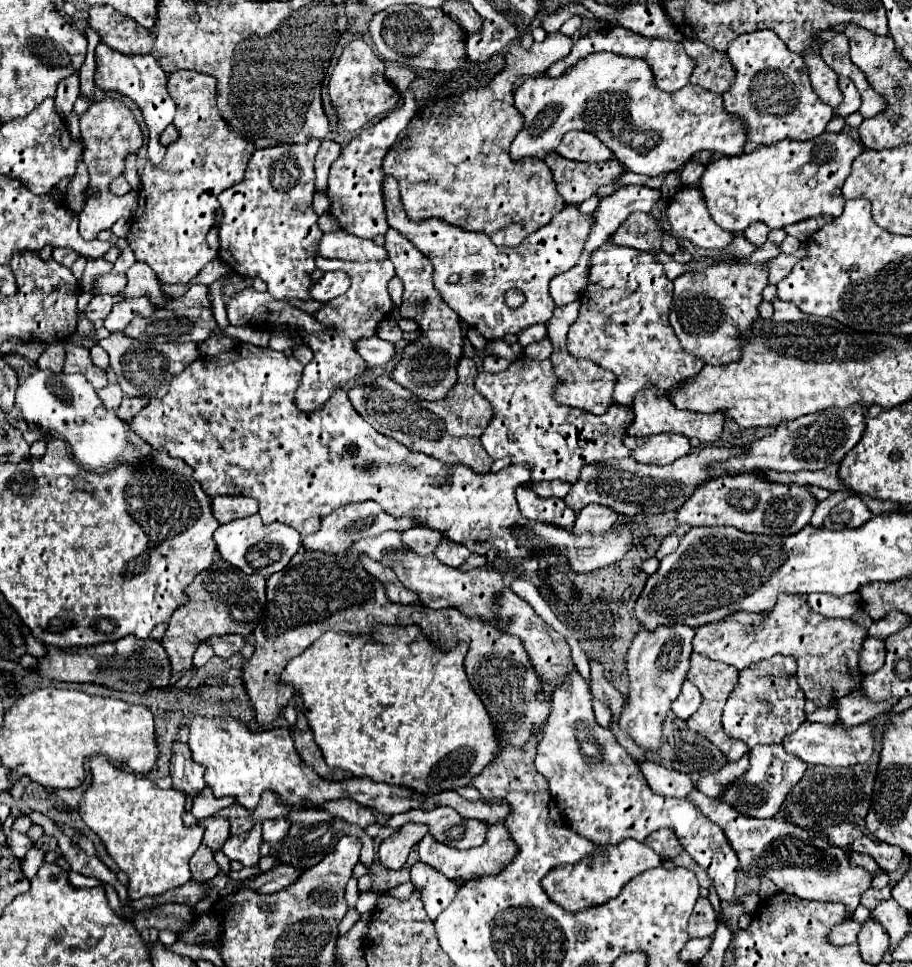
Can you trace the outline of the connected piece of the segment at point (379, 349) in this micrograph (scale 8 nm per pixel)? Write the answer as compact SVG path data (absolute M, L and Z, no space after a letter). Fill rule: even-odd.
M372 336L368 340L360 340L358 344L358 352L360 356L370 364L370 366L384 366L390 360L394 360L396 356L396 346L392 342L386 342L378 336Z

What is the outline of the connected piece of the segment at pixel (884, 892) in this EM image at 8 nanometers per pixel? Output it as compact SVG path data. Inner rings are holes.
M888 886L882 888L882 890L872 890L872 888L868 888L868 890L864 892L864 896L862 896L862 904L864 904L868 910L874 910L876 904L878 904L880 900L886 900L886 898L890 898L890 888L888 888Z

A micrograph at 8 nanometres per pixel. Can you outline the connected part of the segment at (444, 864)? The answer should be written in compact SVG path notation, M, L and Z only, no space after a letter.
M499 822L490 825L486 835L486 842L479 847L468 850L456 850L456 848L448 848L446 844L440 844L436 840L432 840L432 836L424 836L418 842L418 854L420 854L420 862L436 868L442 876L450 878L450 880L472 880L476 876L484 876L484 874L492 874L492 872L500 872L500 868L504 868L504 864L508 864L508 860L512 858L512 854L516 854L516 848L512 844L512 838L506 830L504 823Z

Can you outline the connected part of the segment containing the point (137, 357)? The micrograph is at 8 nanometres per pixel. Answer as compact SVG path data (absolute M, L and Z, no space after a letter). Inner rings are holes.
M122 332L110 334L106 340L98 340L98 344L110 354L110 368L116 372L120 388L126 396L144 396L144 398L156 398L164 396L168 392L168 380L176 372L182 372L186 364L192 364L200 352L198 342L178 342L178 344L148 344L128 338Z

